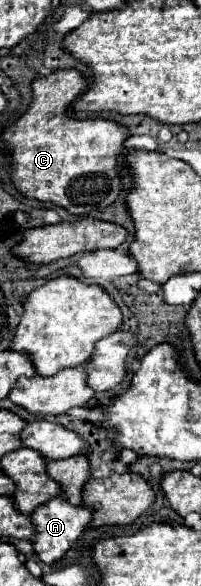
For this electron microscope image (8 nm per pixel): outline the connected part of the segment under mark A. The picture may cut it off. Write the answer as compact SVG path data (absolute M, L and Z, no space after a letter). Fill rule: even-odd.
M59 495L55 499L49 499L41 507L37 507L31 513L31 521L35 525L35 537L31 539L33 551L37 553L39 561L43 561L43 563L55 563L57 559L61 559L67 553L67 549L71 547L71 543L75 543L79 539L79 535L83 533L83 529L89 525L91 511L85 509L85 507L81 507L81 505L79 507L71 507L63 499L63 495Z

